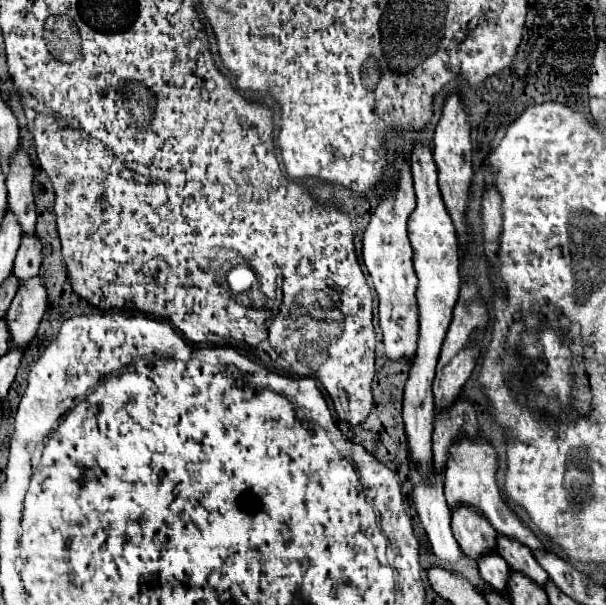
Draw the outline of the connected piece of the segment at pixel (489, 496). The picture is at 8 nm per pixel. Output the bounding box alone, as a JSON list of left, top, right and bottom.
[444,437,544,553]

